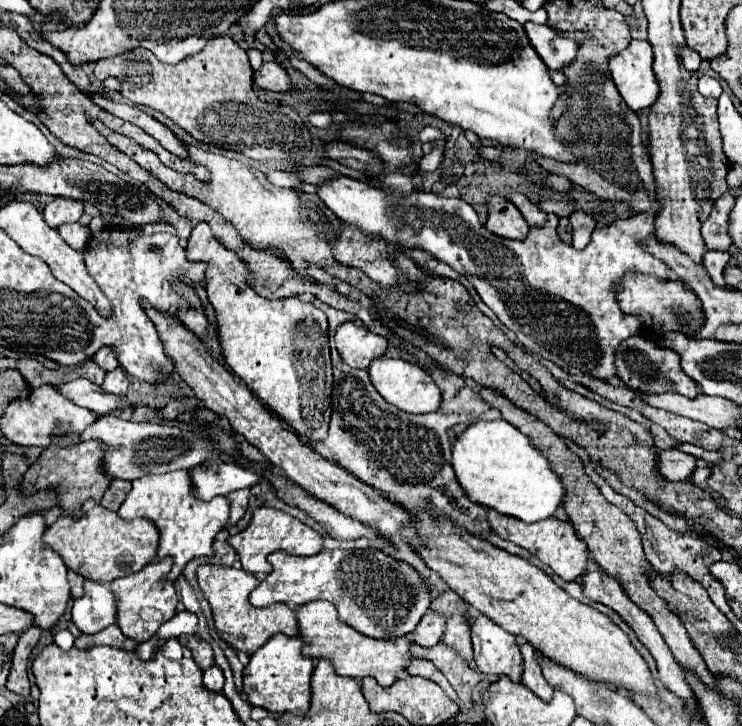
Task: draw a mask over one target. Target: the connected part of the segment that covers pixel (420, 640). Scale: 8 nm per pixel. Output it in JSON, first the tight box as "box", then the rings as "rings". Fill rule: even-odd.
{"box":[414,612,444,648],"rings":[[[428,612],[422,616],[422,622],[418,622],[414,630],[414,642],[422,648],[432,648],[440,642],[444,632],[444,618],[440,614]]]}

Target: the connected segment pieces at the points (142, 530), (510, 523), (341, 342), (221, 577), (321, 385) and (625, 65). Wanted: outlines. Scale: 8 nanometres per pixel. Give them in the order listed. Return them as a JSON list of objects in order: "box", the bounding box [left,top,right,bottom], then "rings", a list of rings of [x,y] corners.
[{"box":[42,504,158,582],"rings":[[[96,504],[86,516],[74,520],[72,516],[60,516],[46,532],[42,542],[46,542],[48,548],[52,548],[60,558],[64,558],[64,564],[68,570],[80,574],[82,578],[94,578],[98,582],[112,582],[120,576],[126,576],[130,572],[142,570],[150,560],[156,560],[158,550],[158,530],[152,522],[146,518],[134,518],[132,522],[124,522],[116,512],[102,508]]]},{"box":[488,510,590,582],"rings":[[[496,510],[488,512],[488,522],[494,528],[494,532],[504,538],[514,542],[516,546],[526,548],[528,552],[536,554],[546,566],[550,566],[562,580],[566,582],[574,582],[578,580],[586,570],[588,570],[588,560],[590,560],[590,552],[586,548],[586,544],[576,536],[574,528],[570,522],[562,522],[558,518],[546,518],[534,524],[526,524],[522,520],[498,514]]]},{"box":[336,322,388,368],"rings":[[[344,322],[336,330],[336,348],[340,358],[350,368],[368,368],[370,362],[378,356],[384,356],[388,340],[358,326],[354,322]]]},{"box":[196,564,298,654],"rings":[[[204,564],[196,570],[198,576],[198,586],[206,600],[210,602],[212,614],[214,614],[214,630],[216,634],[234,650],[254,654],[268,638],[274,634],[282,632],[286,636],[296,636],[298,634],[298,622],[296,622],[296,612],[290,610],[286,604],[272,604],[268,608],[254,608],[248,602],[250,592],[260,584],[260,580],[244,570],[228,568],[228,566],[212,566]]]},{"box":[186,222,332,446],"rings":[[[206,222],[194,226],[186,256],[190,258],[190,262],[206,264],[206,294],[216,312],[216,330],[226,364],[240,380],[246,382],[246,386],[264,402],[264,406],[268,406],[274,414],[290,424],[302,444],[312,446],[316,442],[322,442],[328,434],[332,414],[332,366],[326,314],[312,302],[300,302],[300,298],[266,300],[258,296],[248,286],[248,270],[242,260],[212,236],[212,230]]]},{"box":[610,40,658,110],"rings":[[[632,40],[626,50],[610,58],[614,84],[630,110],[648,108],[658,98],[658,82],[652,70],[650,42]]]}]

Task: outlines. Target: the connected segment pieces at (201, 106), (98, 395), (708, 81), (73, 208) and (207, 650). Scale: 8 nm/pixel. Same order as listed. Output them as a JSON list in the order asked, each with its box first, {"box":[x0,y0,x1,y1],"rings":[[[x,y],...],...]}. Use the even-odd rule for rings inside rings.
[{"box":[94,36,312,166],"rings":[[[230,36],[210,38],[204,50],[174,66],[160,62],[146,48],[132,48],[96,62],[94,68],[98,80],[106,80],[108,76],[118,78],[118,92],[126,100],[158,110],[198,142],[234,150],[260,162],[288,160],[290,166],[300,166],[302,156],[306,156],[312,146],[306,124],[294,108],[270,106],[254,98],[252,74],[246,50]]]},{"box":[58,378,128,416],"rings":[[[84,378],[60,384],[58,390],[62,390],[62,394],[72,398],[74,404],[78,404],[82,408],[88,408],[88,410],[94,410],[94,414],[100,414],[100,416],[112,412],[114,408],[124,408],[128,404],[126,398],[106,394],[100,386],[84,380]]]},{"box":[698,76,722,98],"rings":[[[700,76],[698,90],[702,96],[708,96],[708,98],[718,98],[722,94],[720,82],[716,78],[710,78],[710,76]]]},{"box":[42,198,84,228],"rings":[[[54,198],[50,204],[46,204],[42,214],[44,214],[44,220],[50,228],[58,228],[62,224],[78,222],[82,212],[84,212],[82,202],[70,200],[70,198]]]},{"box":[178,634,214,670],"rings":[[[192,634],[192,636],[180,636],[178,642],[192,652],[194,662],[196,662],[202,670],[206,670],[206,668],[210,668],[210,666],[214,664],[212,646],[210,646],[206,640],[202,640],[200,636],[196,636],[196,634]]]}]

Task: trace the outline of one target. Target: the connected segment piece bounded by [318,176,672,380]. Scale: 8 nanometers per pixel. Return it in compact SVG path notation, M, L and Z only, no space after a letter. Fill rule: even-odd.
M334 176L328 182L318 186L318 196L340 220L352 222L370 234L382 234L386 240L398 242L404 248L406 246L422 248L430 252L436 260L450 264L454 270L458 270L462 276L466 276L472 282L482 302L498 316L498 320L506 328L510 328L518 336L518 342L526 350L558 364L568 374L582 372L600 380L616 380L614 352L618 344L622 342L622 338L628 338L640 332L640 318L620 312L620 306L614 294L616 284L622 280L626 272L652 274L660 280L672 278L672 270L642 248L642 240L654 232L654 214L650 212L636 214L634 218L628 218L628 220L616 220L610 226L600 226L592 232L590 244L584 250L574 250L570 244L560 240L558 230L556 230L560 218L556 214L548 214L544 226L530 226L526 240L508 240L508 238L500 238L488 232L486 226L480 224L476 210L462 198L442 198L432 192L414 192L408 198L404 198L404 202L406 206L414 202L422 206L424 226L416 234L414 230L410 230L410 226L404 226L402 230L396 226L400 220L396 216L396 210L388 206L392 198L380 188L374 188L366 182L352 180L348 176Z

